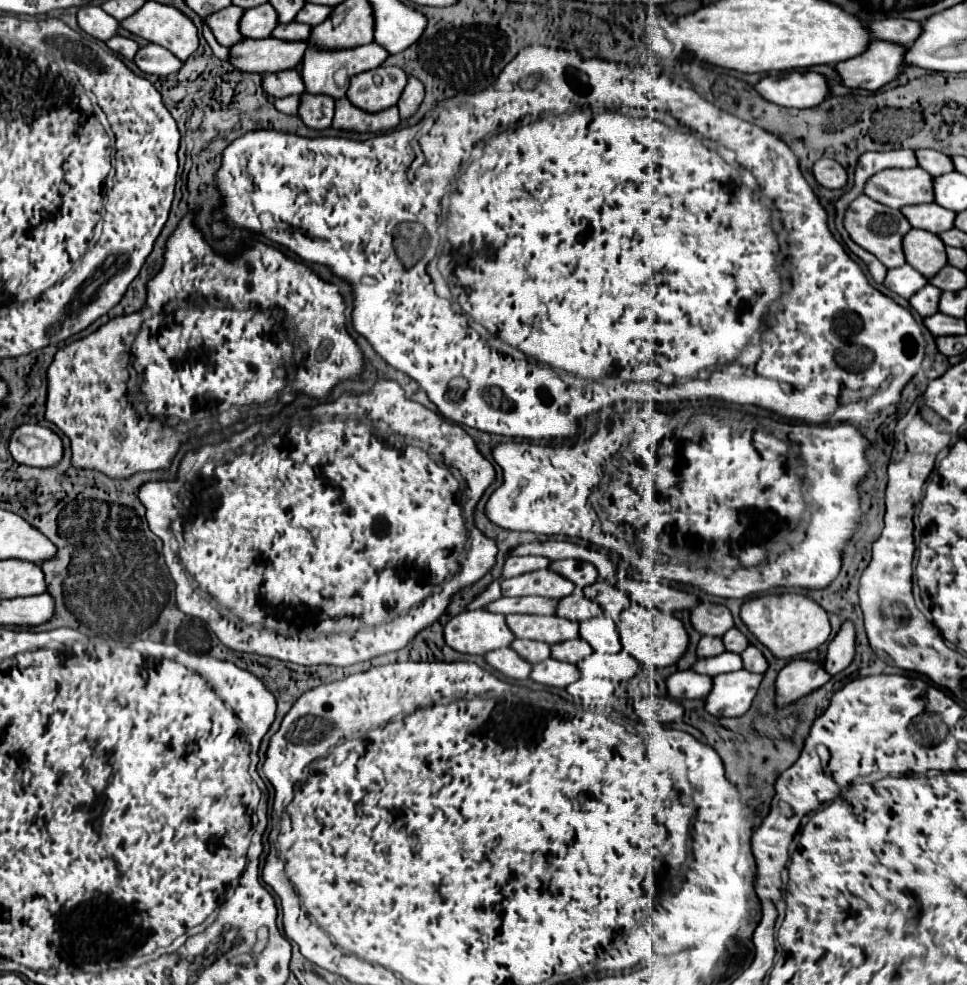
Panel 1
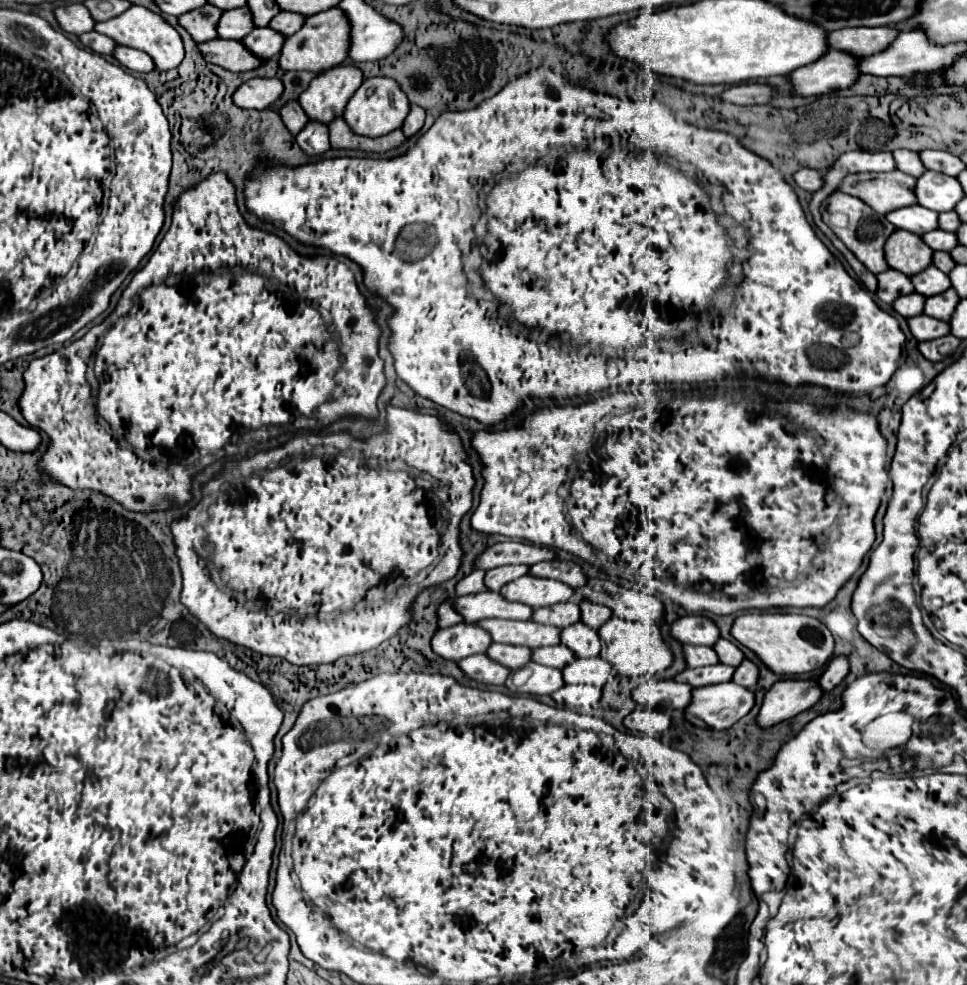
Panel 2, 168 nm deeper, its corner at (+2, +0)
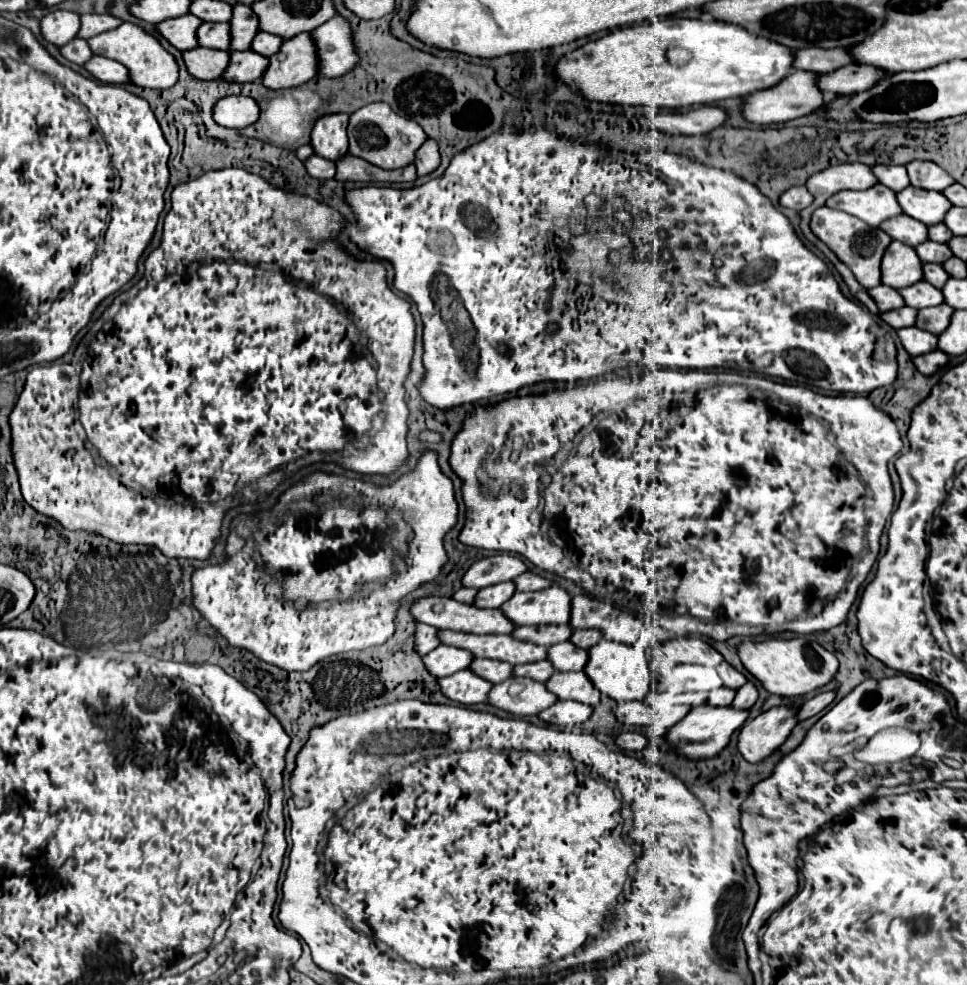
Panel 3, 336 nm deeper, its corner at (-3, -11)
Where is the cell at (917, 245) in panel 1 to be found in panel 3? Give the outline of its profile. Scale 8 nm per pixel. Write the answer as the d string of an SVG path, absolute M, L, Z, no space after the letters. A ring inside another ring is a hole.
M891 242L885 250L881 264L881 282L891 288L905 288L923 278L923 262L917 256L915 248L901 242Z

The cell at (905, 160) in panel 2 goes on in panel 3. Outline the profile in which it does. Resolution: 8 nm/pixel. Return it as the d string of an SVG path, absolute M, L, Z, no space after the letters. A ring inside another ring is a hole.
M881 164L881 166L873 166L873 172L875 172L875 176L879 178L881 184L893 188L895 192L901 192L907 186L911 186L911 180L909 180L909 174L907 174L905 166Z

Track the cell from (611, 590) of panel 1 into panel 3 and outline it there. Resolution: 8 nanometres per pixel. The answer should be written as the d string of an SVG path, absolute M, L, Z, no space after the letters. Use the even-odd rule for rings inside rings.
M589 628L589 630L575 630L571 636L571 642L577 644L579 648L589 650L593 644L597 644L601 640L601 632L597 628Z

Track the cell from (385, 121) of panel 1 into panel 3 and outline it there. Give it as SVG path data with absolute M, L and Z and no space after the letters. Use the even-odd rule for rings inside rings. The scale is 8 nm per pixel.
M343 154L337 162L337 180L357 180L357 182L409 182L415 180L417 172L413 164L407 164L403 168L393 168L393 170L385 170L379 168L375 164L369 164L367 160L361 160L353 154Z

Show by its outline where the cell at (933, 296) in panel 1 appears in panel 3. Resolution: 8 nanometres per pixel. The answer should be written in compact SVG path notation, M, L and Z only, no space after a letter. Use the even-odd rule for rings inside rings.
M903 306L899 310L893 310L893 312L885 312L885 314L879 314L889 326L893 328L905 328L905 326L913 326L917 322L917 310L915 308L909 308L909 306Z

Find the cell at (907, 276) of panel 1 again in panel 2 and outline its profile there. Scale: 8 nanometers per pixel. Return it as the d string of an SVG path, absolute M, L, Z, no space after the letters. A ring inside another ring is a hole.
M888 269L888 271L880 273L880 275L876 275L876 279L878 279L876 295L878 295L878 299L884 301L884 303L892 303L892 301L896 301L898 297L908 295L908 293L914 291L910 279L908 279L904 273L894 271L894 269Z

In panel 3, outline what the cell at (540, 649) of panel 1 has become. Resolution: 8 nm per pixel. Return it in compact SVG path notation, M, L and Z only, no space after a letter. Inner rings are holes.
M475 658L473 664L471 664L469 668L473 668L473 672L477 672L479 676L485 676L485 680L489 680L491 684L505 682L507 678L513 676L513 664L509 664L509 662L501 662L501 660Z

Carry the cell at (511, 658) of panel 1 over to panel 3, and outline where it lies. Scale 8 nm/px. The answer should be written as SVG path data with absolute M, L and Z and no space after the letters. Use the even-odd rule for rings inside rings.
M461 670L457 674L441 678L439 684L441 684L441 690L445 692L447 698L461 702L465 706L487 702L489 690L493 688L493 684L489 680L477 676L471 670Z

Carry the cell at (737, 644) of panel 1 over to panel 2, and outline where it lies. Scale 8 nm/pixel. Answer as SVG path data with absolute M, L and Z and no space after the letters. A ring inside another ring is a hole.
M718 639L718 643L714 645L714 651L718 653L718 659L720 659L720 663L724 663L724 665L738 667L738 665L742 663L742 659L744 659L742 651L740 651L734 643L730 643L730 641L726 641L726 639Z

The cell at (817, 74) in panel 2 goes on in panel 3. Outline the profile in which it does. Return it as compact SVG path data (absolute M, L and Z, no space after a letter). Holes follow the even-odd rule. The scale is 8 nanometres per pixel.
M795 70L791 76L787 76L781 84L761 90L749 98L745 98L743 104L743 116L749 122L755 124L771 124L771 122L787 122L787 120L795 120L799 116L811 114L817 108L821 108L821 104L825 102L825 96L821 92L821 88L817 86L821 74L817 72L809 72L809 70Z

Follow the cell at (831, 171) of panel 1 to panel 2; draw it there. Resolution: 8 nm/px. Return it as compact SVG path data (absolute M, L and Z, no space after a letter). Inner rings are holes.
M800 169L794 173L794 183L804 191L818 191L822 187L822 173L814 169Z

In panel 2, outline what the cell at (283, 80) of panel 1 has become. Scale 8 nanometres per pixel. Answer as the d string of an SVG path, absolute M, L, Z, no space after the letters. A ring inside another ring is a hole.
M250 79L244 85L236 89L236 95L232 95L232 101L240 109L266 109L270 107L280 95L284 87L278 79Z

